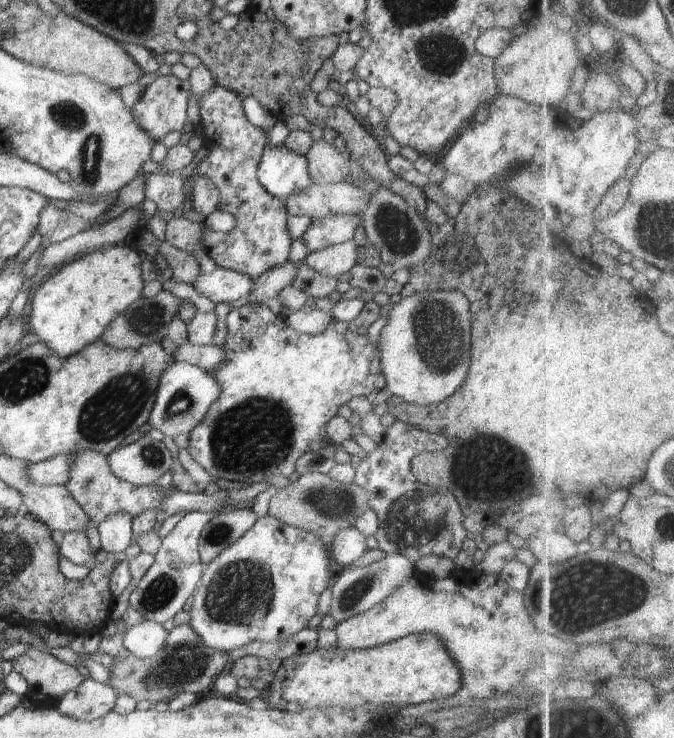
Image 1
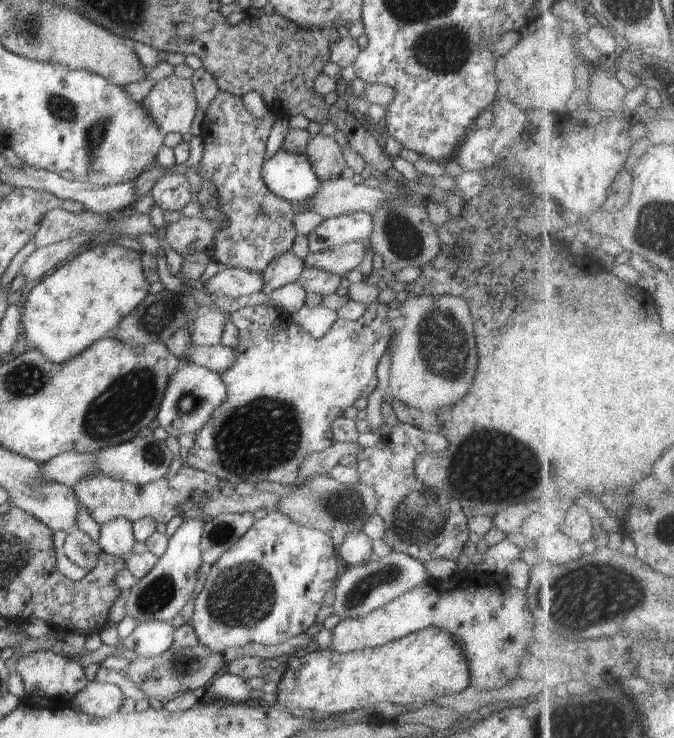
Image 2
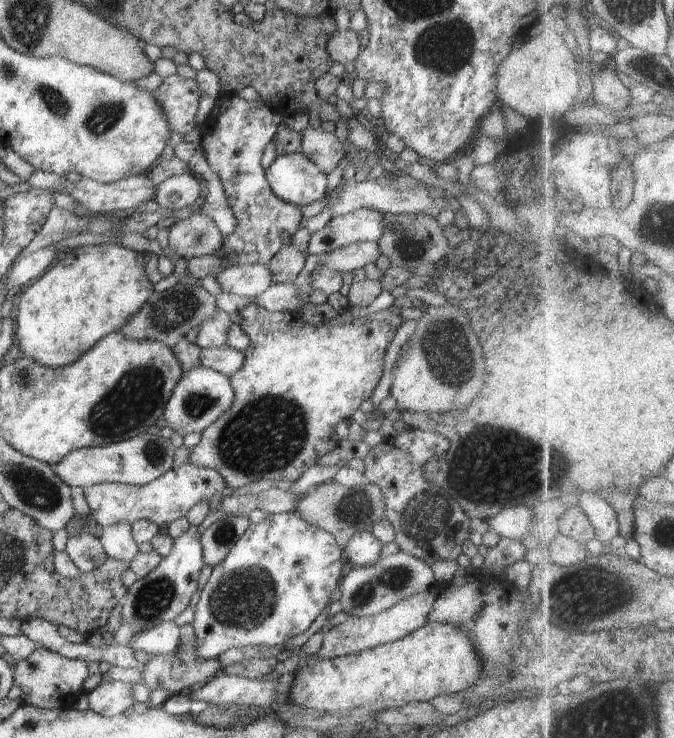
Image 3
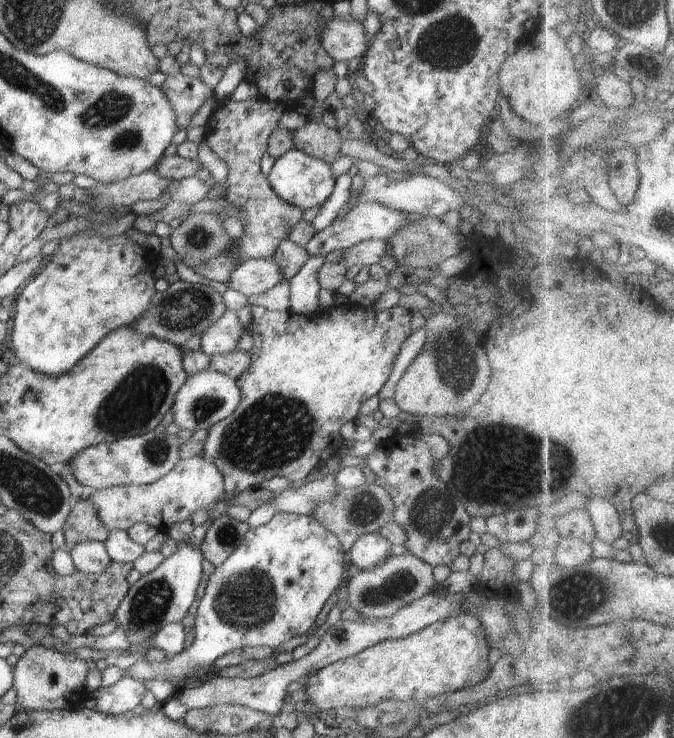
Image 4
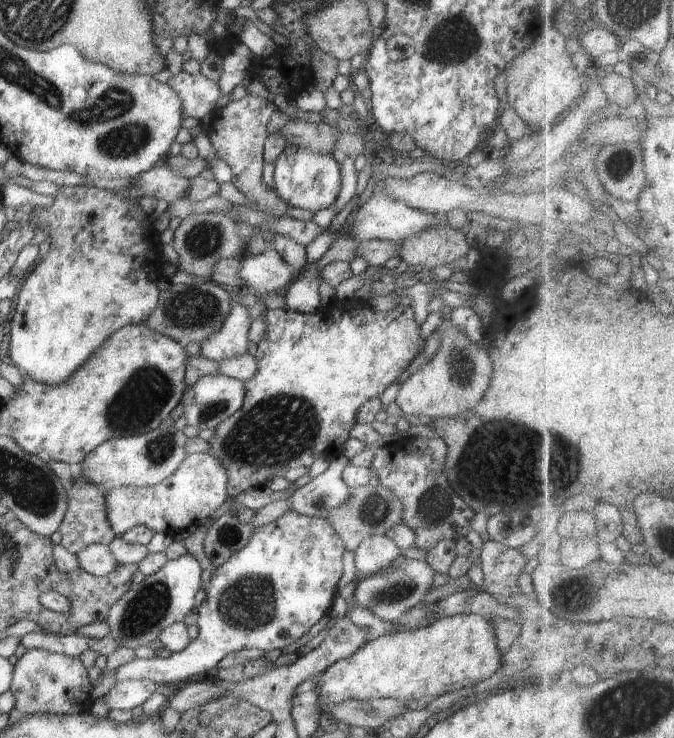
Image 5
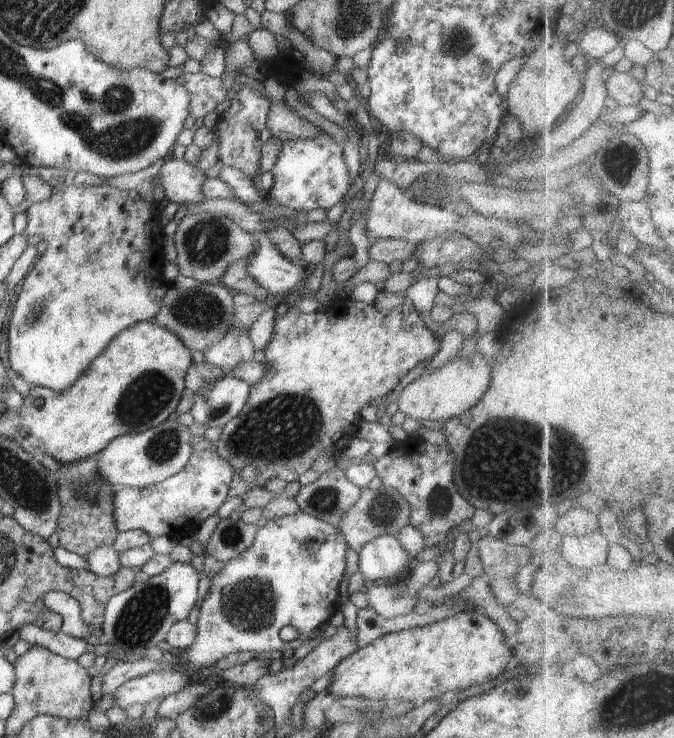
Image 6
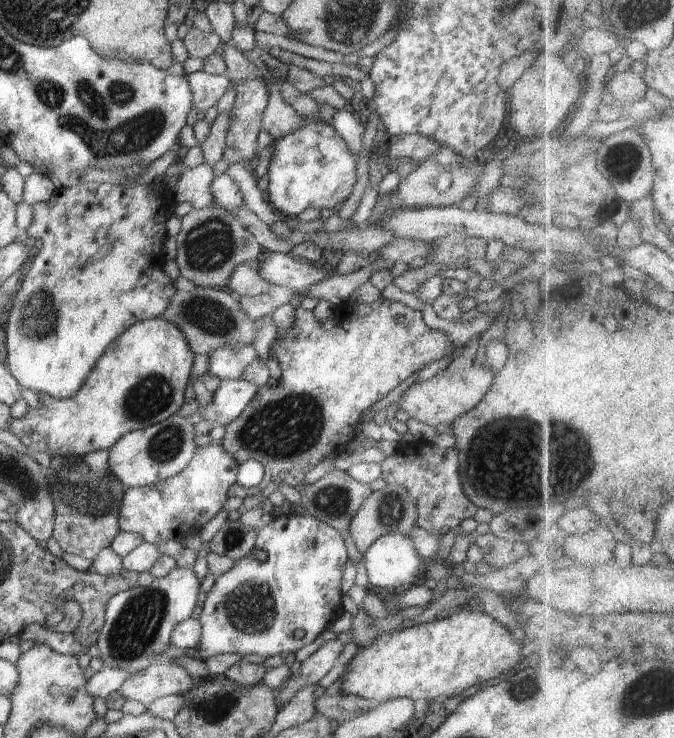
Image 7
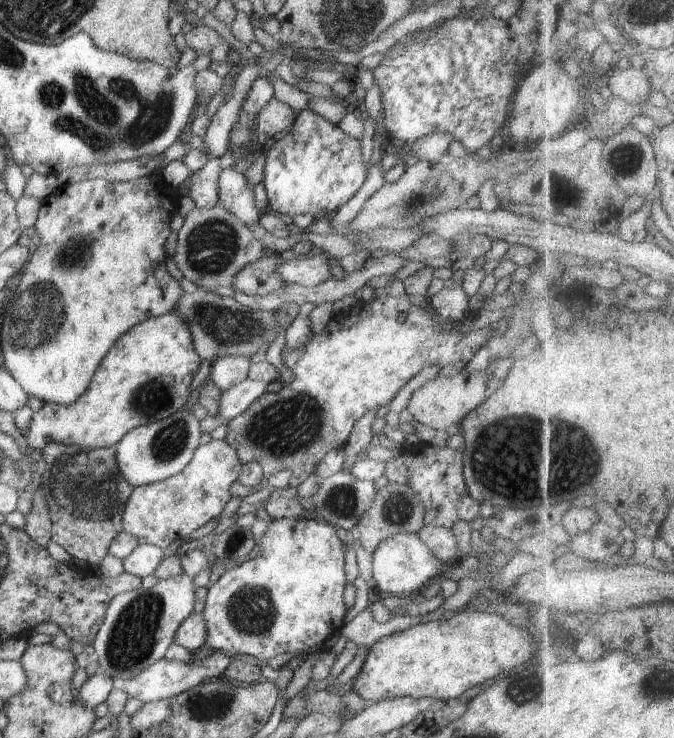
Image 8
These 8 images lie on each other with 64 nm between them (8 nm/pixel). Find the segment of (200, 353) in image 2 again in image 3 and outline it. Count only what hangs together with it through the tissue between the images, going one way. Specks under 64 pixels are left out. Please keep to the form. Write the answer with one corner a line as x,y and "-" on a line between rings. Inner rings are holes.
226,346
226,348
204,348
200,352
200,362
205,368
220,372
225,376
236,374
245,366
246,354

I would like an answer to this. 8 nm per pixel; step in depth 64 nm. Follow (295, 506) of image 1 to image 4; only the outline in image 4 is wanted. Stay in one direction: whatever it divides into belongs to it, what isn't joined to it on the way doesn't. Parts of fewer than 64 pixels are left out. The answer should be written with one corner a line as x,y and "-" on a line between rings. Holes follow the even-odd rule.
366,482
351,489
340,487
337,496
334,495
329,501
313,506
311,517
334,533
343,550
348,552
356,539
363,534
378,532
384,523
391,520
392,515
393,504
389,492
376,482

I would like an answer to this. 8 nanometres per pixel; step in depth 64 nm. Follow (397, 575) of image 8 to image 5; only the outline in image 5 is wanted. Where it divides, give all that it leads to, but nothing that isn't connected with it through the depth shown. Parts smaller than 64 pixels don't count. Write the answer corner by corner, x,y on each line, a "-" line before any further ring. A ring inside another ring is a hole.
385,534
365,538
355,548
355,566
360,576
380,572
388,568
400,554
399,546

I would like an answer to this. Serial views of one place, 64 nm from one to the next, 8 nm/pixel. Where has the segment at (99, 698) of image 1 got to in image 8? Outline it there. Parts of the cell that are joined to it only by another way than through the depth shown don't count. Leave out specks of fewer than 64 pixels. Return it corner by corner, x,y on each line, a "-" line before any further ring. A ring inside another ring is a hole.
214,651
209,657
202,660
194,660
192,664
176,660
169,661
163,658
140,672
140,674
122,682
122,689
126,692
128,698
138,698
144,703
171,699
202,681
223,679
225,670
232,661
234,660
230,658
230,655
220,651

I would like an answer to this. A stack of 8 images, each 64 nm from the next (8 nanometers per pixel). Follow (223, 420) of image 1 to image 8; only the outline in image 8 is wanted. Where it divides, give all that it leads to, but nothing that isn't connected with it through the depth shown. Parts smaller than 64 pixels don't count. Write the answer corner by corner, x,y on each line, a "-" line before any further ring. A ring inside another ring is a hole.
382,294
370,302
360,302
359,304
350,307
348,311
334,314
321,333
318,334
312,332
304,345
300,345
293,351
284,352
281,354
281,359
293,372
292,382
284,384
284,386
282,386
278,392
266,392
266,394
259,396
258,400
255,400
252,404
250,404
250,406
244,412
242,412
242,414
239,414
236,418
226,422
228,433
224,439
228,444
230,444
231,447
234,447
234,450
240,459
240,463
248,464
249,462
257,462
263,468
263,473
266,477
271,474
280,472
281,470
290,470
291,479
288,488
285,490
276,489
268,498
266,510
271,516
272,520
285,518
310,518
310,514
306,512
306,509
303,508
296,499
298,497
298,485
306,480
306,478
314,472
314,469
316,466
318,466
318,463
326,456
326,454
328,454
330,451
333,451
334,449
337,449
338,447
344,447
346,445
348,436
350,436
350,432
352,432
352,428
354,428
354,423
360,417
364,416
368,410
372,410
372,408
376,408
376,406
387,407
387,404
395,398
395,396
398,394
398,391
402,389
411,378
414,378
414,376
416,376
416,374
418,374
418,372
420,372
420,370
422,370
422,368
425,366
440,364
440,366
443,367
448,364
454,365
456,362
460,362
460,360
463,362
468,362
482,346
485,346
487,340
489,339
488,335
490,326
478,331
473,330
471,333
464,335
458,334
458,332
456,332
456,326
460,323
455,322
452,325
434,324
434,322
437,321
438,314
436,312
434,312
432,316
430,312
412,304
406,298
395,298
390,295

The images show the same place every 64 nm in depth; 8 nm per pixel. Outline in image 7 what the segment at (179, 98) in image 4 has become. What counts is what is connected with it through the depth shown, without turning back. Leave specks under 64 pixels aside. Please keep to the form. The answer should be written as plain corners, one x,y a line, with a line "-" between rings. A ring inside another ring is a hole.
203,70
184,74
193,94
193,114
216,106
230,86
230,75
212,76

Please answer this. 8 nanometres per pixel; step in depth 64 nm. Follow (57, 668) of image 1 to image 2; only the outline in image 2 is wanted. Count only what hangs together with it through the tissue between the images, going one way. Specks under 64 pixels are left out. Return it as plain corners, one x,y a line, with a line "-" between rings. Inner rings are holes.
36,650
15,661
16,673
20,674
24,684
23,701
28,705
51,709
69,708
74,696
89,683
82,664
51,650

